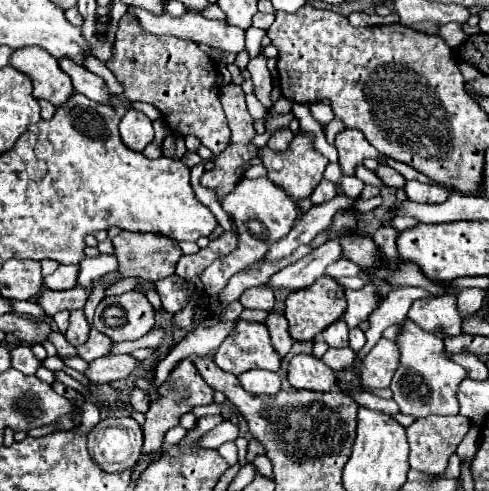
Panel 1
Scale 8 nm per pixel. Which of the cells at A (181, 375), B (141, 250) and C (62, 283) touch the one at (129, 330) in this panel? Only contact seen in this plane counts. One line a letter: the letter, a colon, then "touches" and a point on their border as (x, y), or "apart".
A: apart
B: touches (140, 292)
C: apart

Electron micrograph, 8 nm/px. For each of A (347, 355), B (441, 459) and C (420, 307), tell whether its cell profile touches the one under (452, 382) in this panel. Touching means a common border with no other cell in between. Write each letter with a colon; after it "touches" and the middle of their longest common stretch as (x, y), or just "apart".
A: apart
B: touches (437, 415)
C: touches (424, 329)

